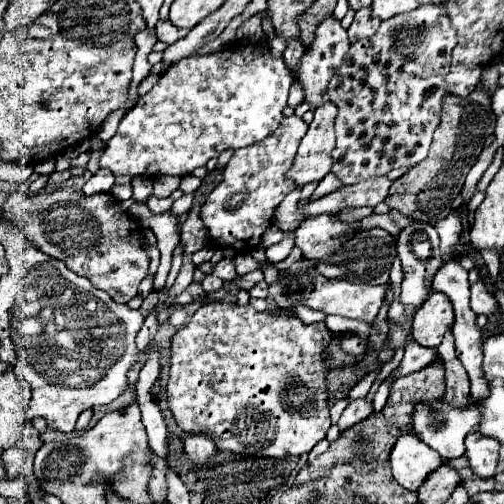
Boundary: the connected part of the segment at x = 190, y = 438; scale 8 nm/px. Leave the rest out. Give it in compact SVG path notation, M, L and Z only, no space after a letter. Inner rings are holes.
M187 435L185 441L185 453L195 465L205 465L213 455L217 453L215 443L207 435Z

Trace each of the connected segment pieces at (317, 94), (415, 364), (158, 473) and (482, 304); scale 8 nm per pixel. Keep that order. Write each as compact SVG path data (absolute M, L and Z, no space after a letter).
M327 15L317 25L313 41L311 41L311 45L305 47L305 53L301 55L299 67L297 67L297 73L295 73L295 79L303 87L303 103L307 103L315 109L325 101L329 79L333 77L335 69L343 63L343 55L349 51L349 47L351 47L351 43L347 39L347 31L341 27L341 21L337 21L333 15Z
M407 343L405 345L405 355L399 363L399 367L391 373L391 381L395 381L397 377L401 377L401 369L403 375L411 373L411 371L419 371L419 367L427 367L429 363L433 363L433 359L437 359L437 351L429 349L429 347L421 347L419 343Z
M155 455L155 457L153 457L153 465L155 465L155 473L153 473L153 479L151 479L151 495L153 495L157 501L165 501L165 499L167 499L165 461Z
M481 281L471 285L471 309L477 315L493 315L499 309L495 295L489 293Z

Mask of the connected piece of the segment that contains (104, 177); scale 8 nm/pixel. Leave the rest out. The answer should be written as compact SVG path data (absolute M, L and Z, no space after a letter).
M99 169L85 185L83 185L83 193L85 195L95 195L95 193L109 193L109 189L113 187L115 177L111 171Z

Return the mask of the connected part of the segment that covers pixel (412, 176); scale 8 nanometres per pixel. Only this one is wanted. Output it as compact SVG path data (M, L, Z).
M481 91L481 95L471 93L469 97L445 95L441 123L435 129L429 155L425 157L425 161L417 163L403 177L391 183L385 203L391 209L403 213L405 217L411 217L417 221L437 223L445 219L453 211L451 203L463 189L465 175L469 173L479 153L483 151L485 139L495 133L495 125L497 125L497 117L491 109L491 101L485 91Z

